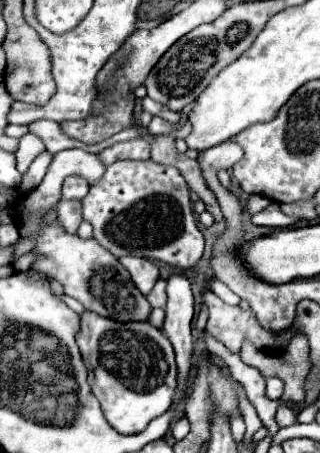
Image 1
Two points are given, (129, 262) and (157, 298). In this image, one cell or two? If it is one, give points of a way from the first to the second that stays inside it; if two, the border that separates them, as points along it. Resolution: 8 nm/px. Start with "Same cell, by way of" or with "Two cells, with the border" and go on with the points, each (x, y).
Two cells, with the border (146, 296), (150, 294), (150, 291), (154, 288), (154, 285), (156, 284), (156, 281), (159, 279), (159, 276), (161, 274)

